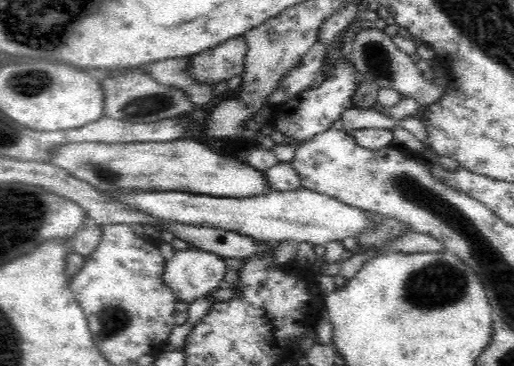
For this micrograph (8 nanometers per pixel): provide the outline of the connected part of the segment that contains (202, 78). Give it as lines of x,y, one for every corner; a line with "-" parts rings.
244,36
227,39
209,50
194,54
186,72
200,84
215,84
241,75
245,69
247,43

